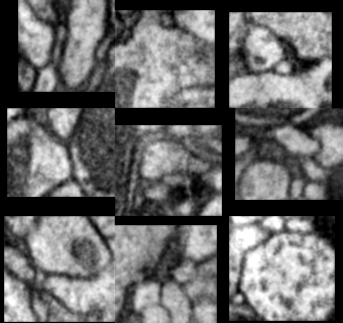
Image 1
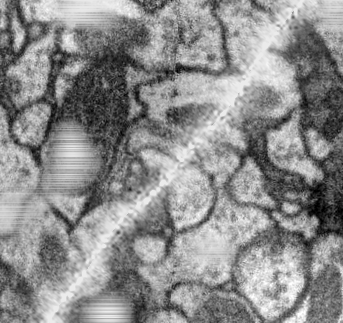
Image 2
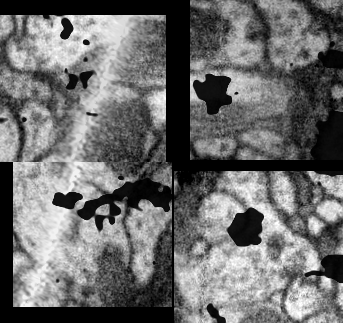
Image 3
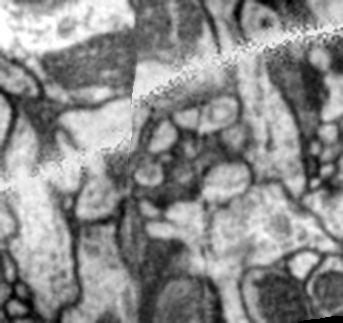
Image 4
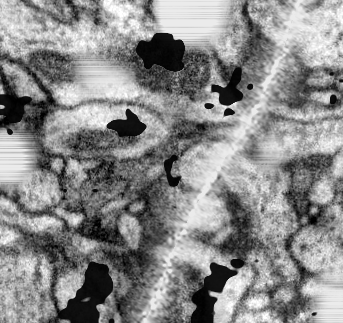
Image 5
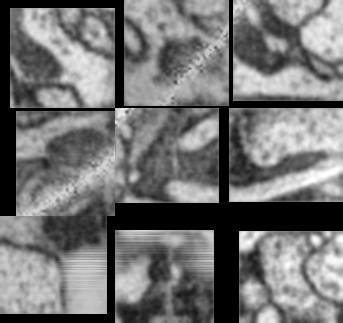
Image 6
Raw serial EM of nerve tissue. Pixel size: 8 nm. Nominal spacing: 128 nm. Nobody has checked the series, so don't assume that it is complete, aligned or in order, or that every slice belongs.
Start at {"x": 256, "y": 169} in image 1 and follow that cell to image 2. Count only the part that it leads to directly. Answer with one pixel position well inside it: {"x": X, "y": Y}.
{"x": 248, "y": 187}

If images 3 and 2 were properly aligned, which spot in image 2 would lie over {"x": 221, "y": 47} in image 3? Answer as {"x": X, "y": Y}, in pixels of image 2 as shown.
{"x": 176, "y": 54}

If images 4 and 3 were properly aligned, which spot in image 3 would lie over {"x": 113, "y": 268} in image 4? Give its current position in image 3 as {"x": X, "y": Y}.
{"x": 121, "y": 234}

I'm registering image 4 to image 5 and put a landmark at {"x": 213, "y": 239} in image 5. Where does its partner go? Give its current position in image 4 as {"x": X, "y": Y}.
{"x": 231, "y": 205}

